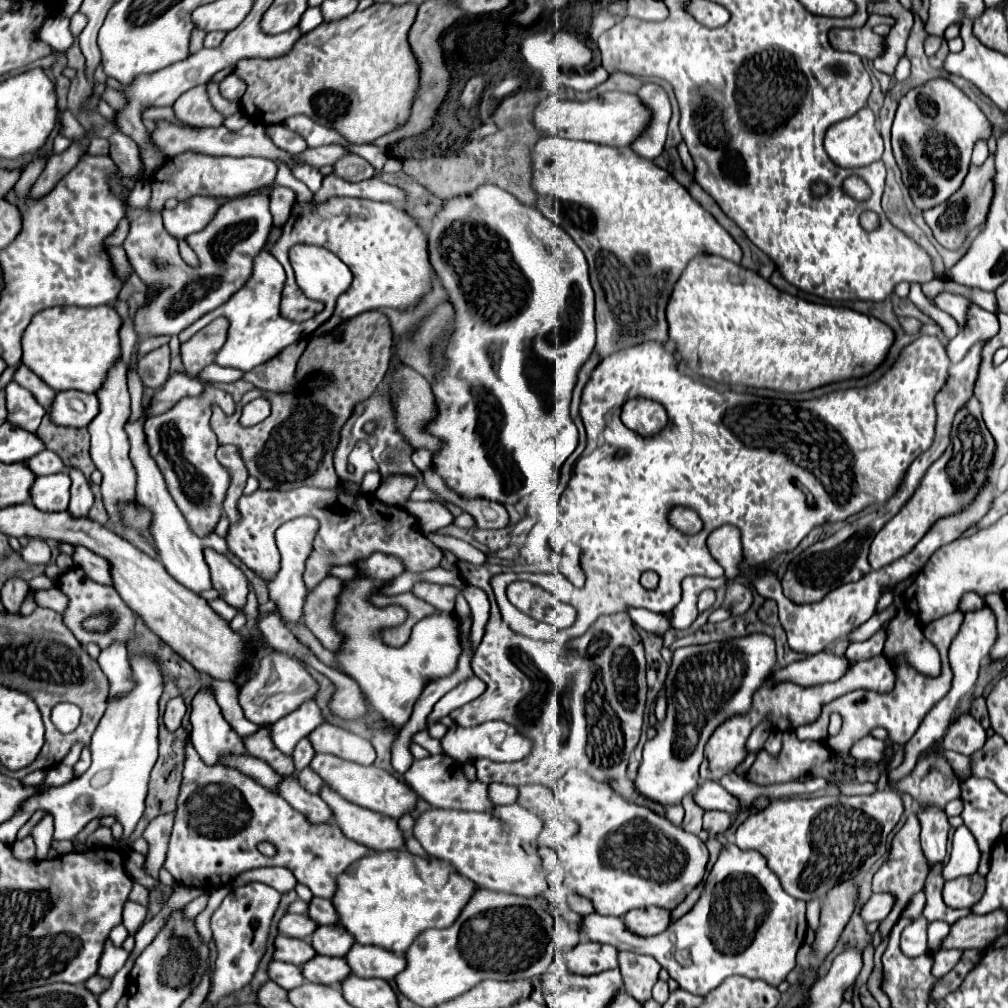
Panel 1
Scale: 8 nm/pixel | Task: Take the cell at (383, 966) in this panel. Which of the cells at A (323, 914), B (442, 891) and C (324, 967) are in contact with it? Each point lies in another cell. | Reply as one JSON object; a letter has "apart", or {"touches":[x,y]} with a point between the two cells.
{"A":"apart","B":{"touches":[380,947]},"C":{"touches":[347,965]}}

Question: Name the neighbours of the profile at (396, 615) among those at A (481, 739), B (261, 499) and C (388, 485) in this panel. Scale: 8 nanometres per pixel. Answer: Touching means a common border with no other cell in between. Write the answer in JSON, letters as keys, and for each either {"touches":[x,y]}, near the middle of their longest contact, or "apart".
{"A":"apart","B":{"touches":[384,554]},"C":"apart"}

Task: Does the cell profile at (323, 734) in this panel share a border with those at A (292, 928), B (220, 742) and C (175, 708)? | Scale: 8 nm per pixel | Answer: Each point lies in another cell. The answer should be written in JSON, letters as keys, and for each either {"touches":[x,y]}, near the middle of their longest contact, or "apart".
{"A":"apart","B":"apart","C":"apart"}

